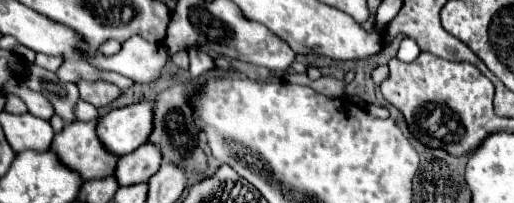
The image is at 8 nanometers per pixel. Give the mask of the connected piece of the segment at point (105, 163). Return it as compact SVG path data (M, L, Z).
M73 120L65 124L65 128L55 134L51 146L67 166L79 170L87 180L113 174L119 160L101 144L97 136L97 120Z

